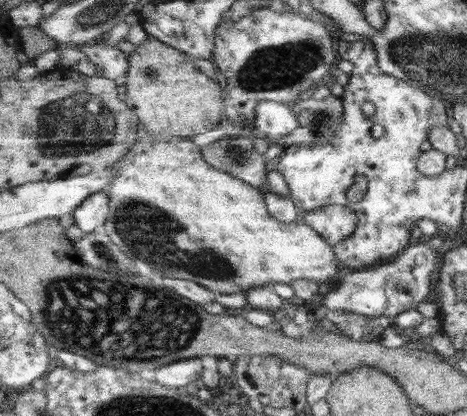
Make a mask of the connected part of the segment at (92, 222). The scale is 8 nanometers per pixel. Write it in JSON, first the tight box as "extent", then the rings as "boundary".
{"extent":[76,190,110,233],"boundary":[[[102,190],[94,193],[88,198],[76,211],[76,225],[84,233],[92,233],[92,231],[103,230],[108,217],[110,217],[110,194],[108,190]]]}

